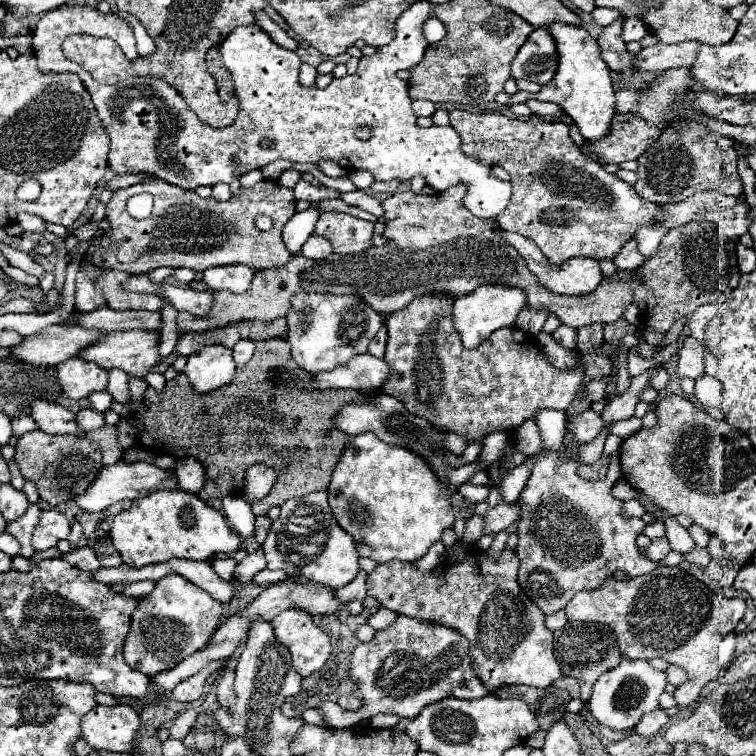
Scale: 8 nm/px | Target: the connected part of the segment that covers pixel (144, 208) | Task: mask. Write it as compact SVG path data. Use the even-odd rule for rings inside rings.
M138 194L138 196L128 198L128 212L138 220L148 218L152 214L152 196L150 194Z

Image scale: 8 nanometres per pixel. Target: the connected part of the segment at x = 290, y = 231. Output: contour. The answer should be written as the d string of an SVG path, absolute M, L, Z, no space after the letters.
M312 204L308 210L294 214L286 222L286 226L282 228L282 240L286 242L286 248L290 250L290 254L298 254L302 244L312 236L318 216L320 216L320 212L316 210L316 204Z

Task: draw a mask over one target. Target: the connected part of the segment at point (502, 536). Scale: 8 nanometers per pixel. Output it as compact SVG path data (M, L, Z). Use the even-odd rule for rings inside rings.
M502 530L502 532L499 532L495 536L495 538L494 538L490 548L487 550L487 552L494 558L498 557L500 555L501 551L506 546L508 536L509 536L509 534L506 530Z

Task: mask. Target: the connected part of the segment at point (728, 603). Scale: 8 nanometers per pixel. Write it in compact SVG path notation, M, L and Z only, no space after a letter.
M656 568L650 574L618 582L608 578L596 590L576 594L566 606L568 620L602 622L618 636L620 652L628 658L662 658L686 670L690 682L680 686L674 696L680 706L692 704L702 688L696 688L696 672L720 672L716 662L716 646L734 632L742 620L746 602L742 598L726 598L680 568Z

